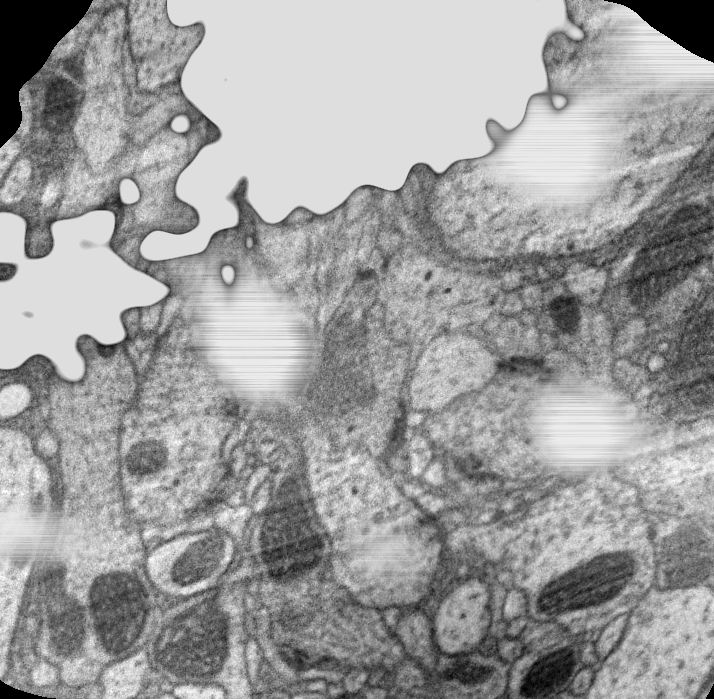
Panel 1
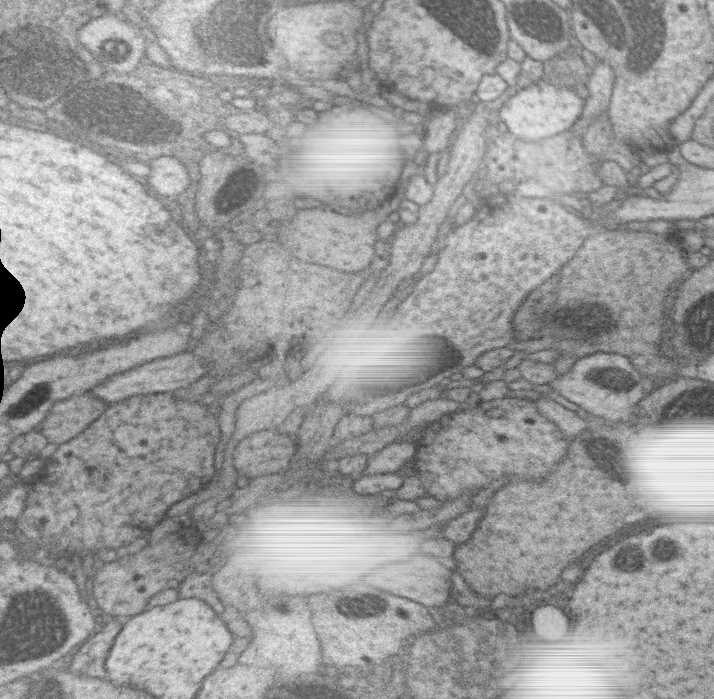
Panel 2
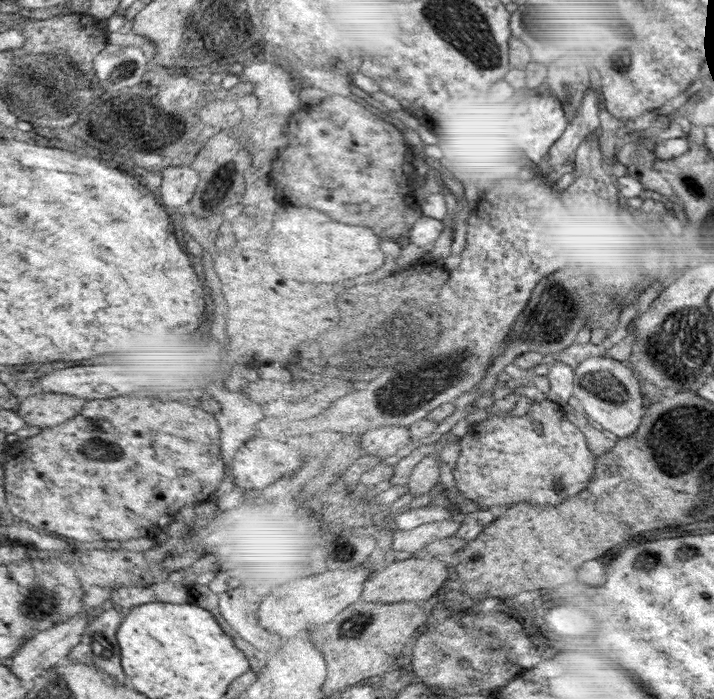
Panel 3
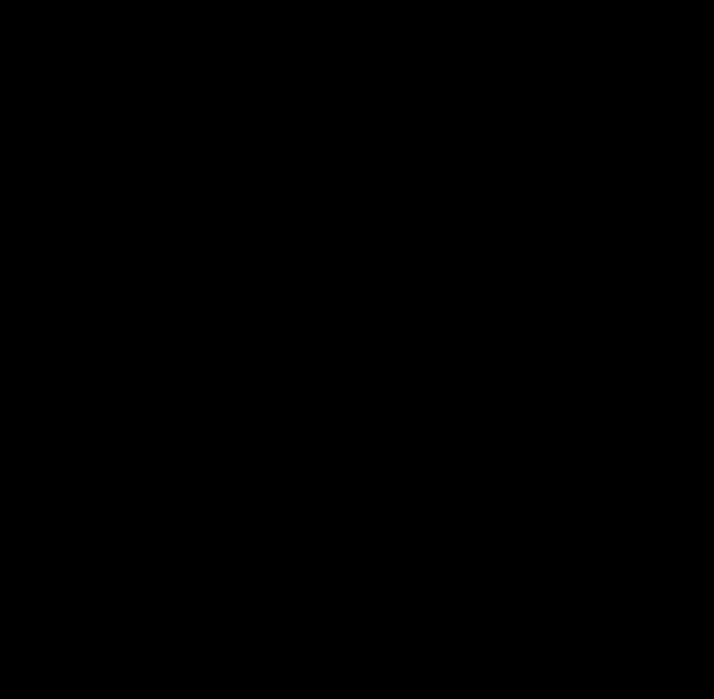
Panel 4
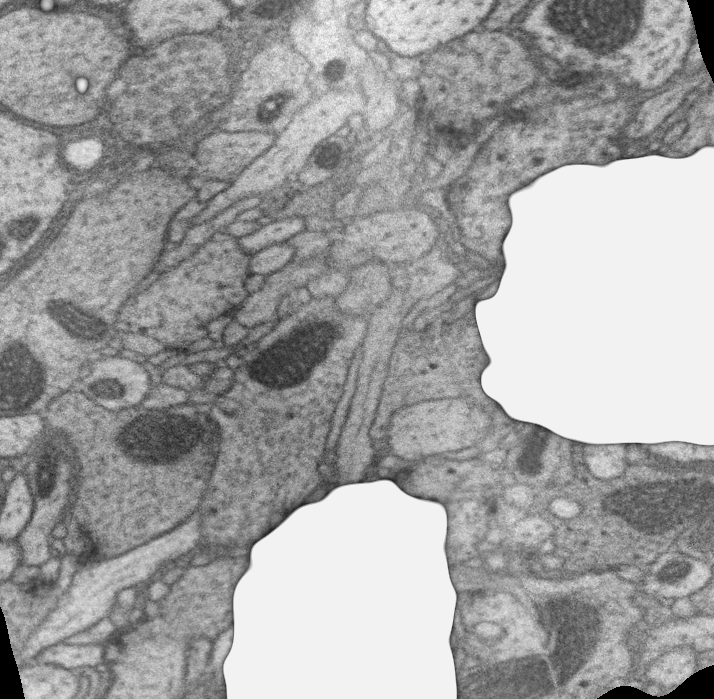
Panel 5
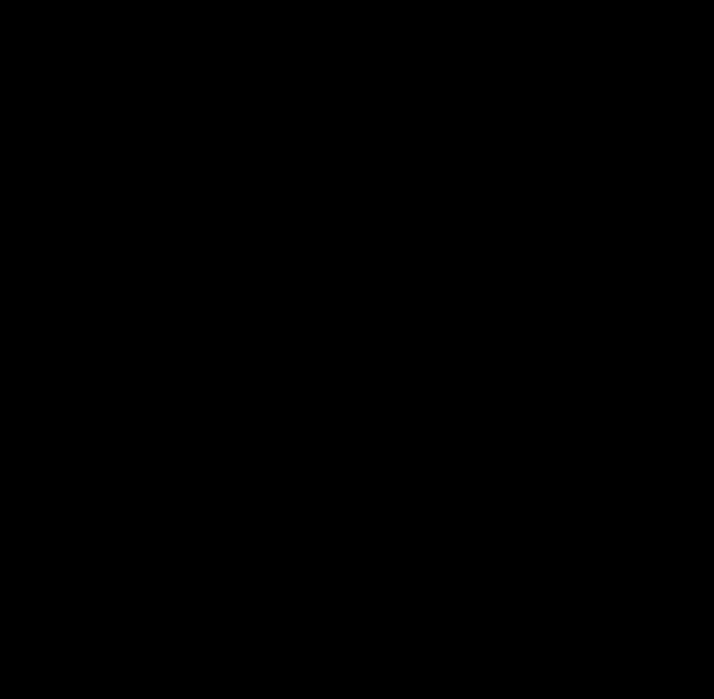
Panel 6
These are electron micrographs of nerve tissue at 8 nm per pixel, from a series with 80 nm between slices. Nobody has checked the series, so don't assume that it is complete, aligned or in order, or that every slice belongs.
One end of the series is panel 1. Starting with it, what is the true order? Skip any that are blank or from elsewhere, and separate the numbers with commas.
1, 3, 2, 5

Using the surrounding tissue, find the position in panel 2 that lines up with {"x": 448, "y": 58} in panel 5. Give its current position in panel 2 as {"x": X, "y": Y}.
{"x": 166, "y": 589}

